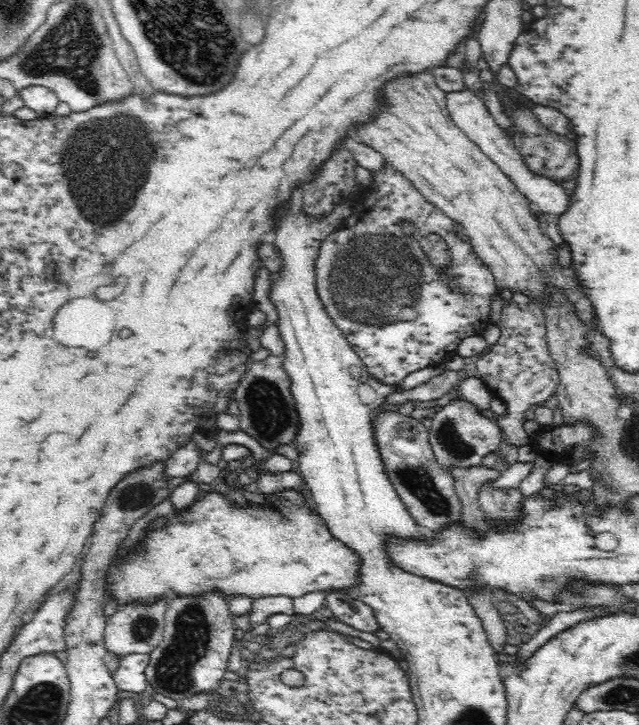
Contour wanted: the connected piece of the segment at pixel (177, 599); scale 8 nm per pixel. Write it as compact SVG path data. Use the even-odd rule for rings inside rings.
M216 588L196 596L172 596L163 619L163 638L146 652L148 662L142 670L149 690L183 699L202 689L216 689L219 681L229 676L225 667L234 642L234 627L224 594Z

